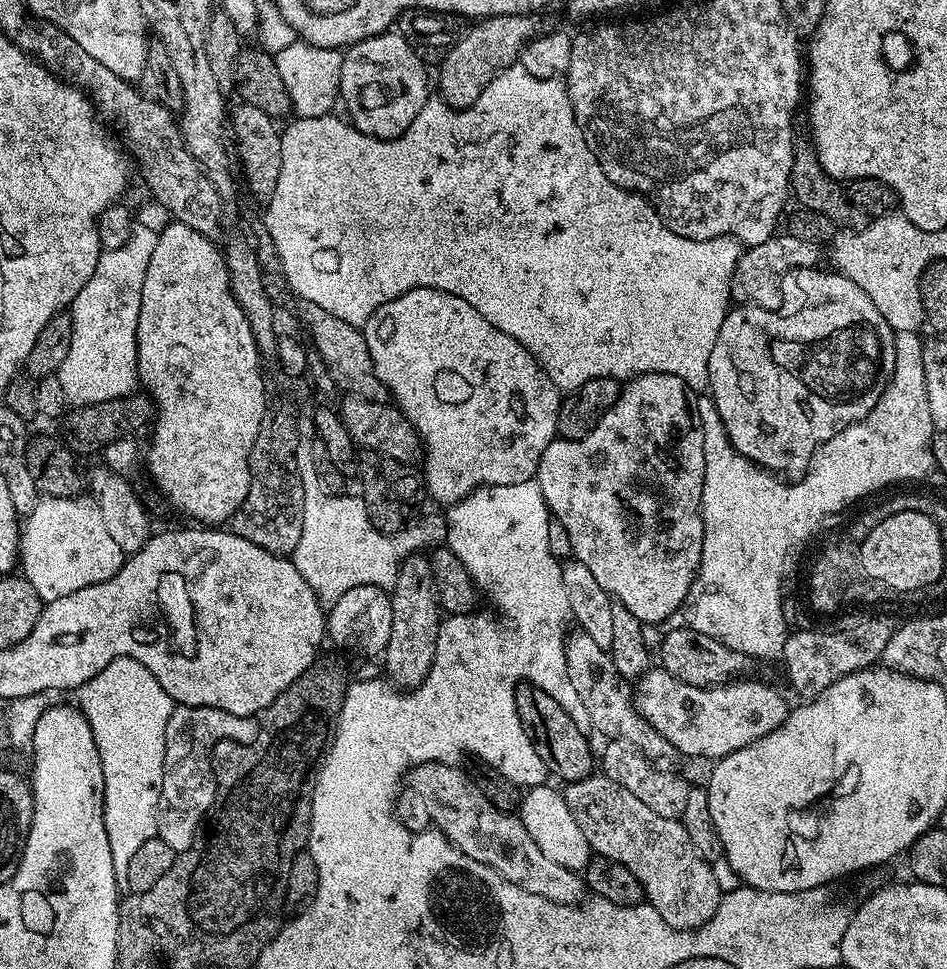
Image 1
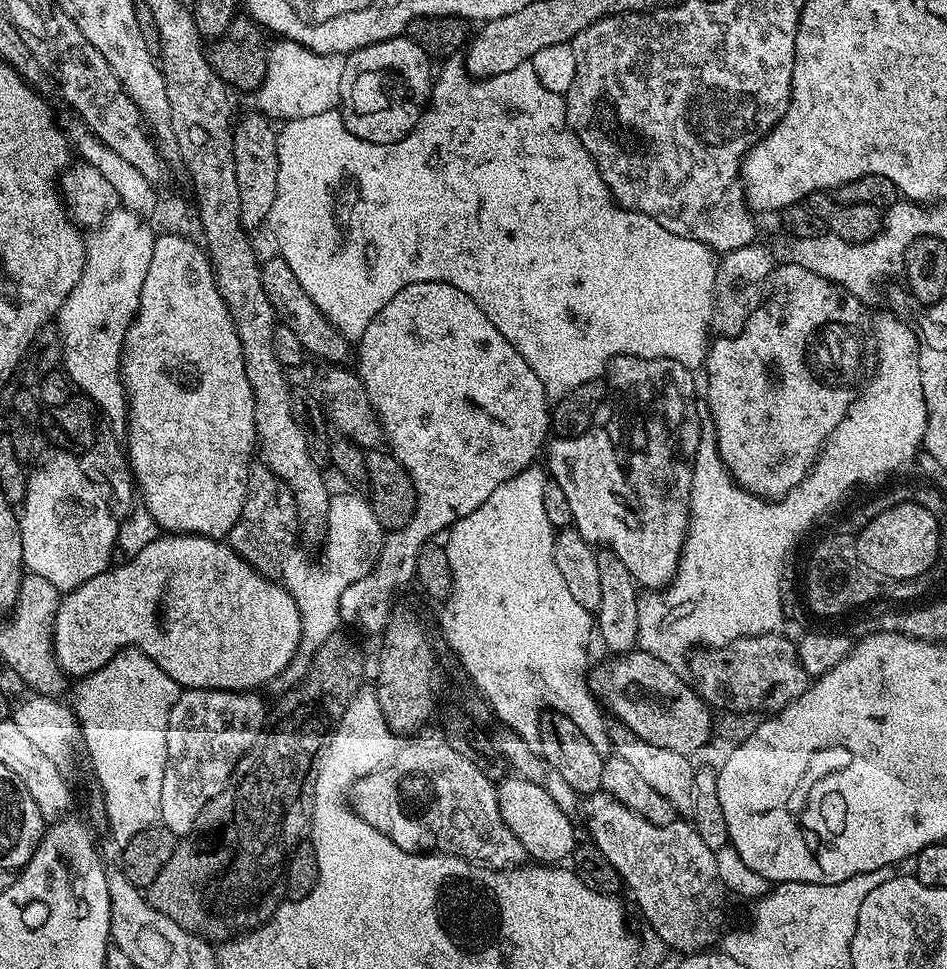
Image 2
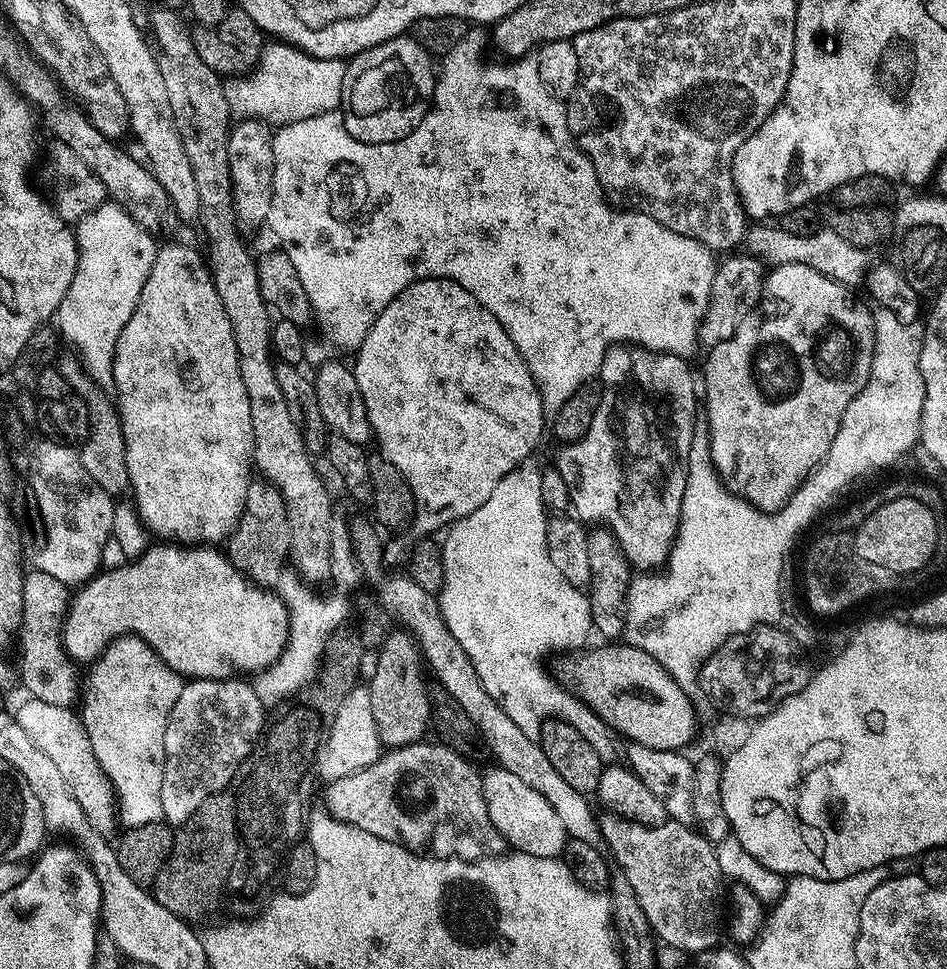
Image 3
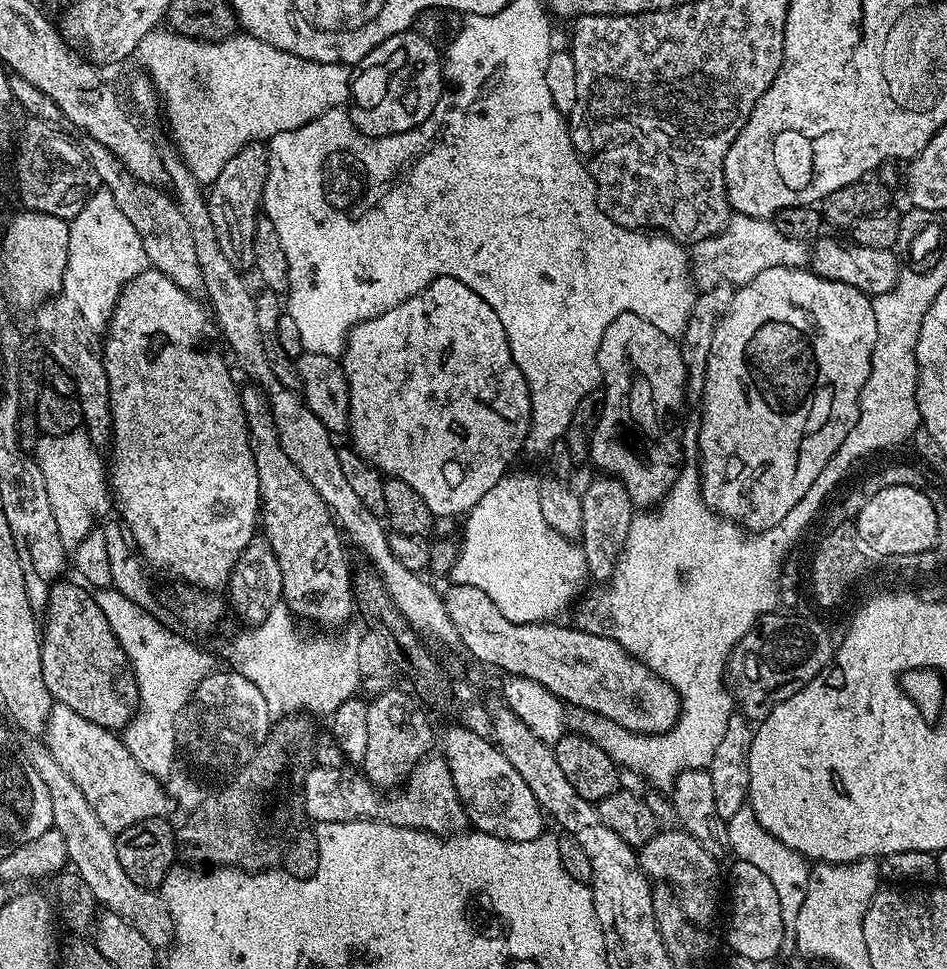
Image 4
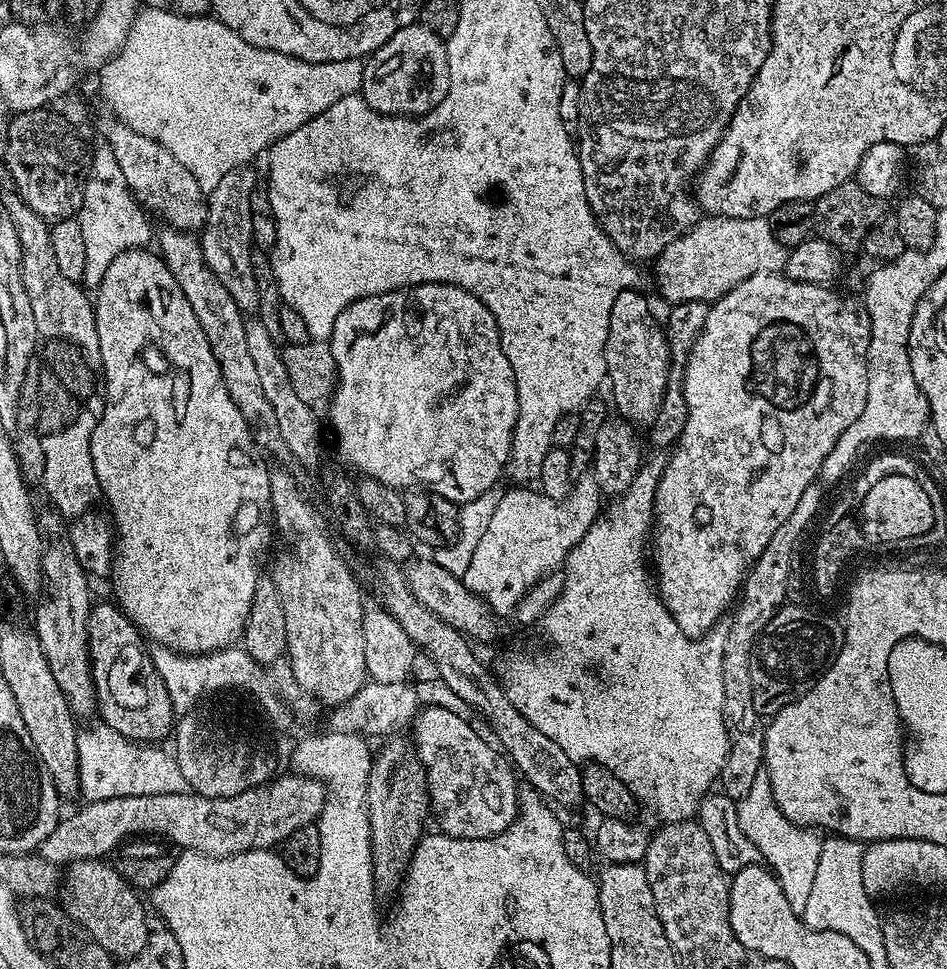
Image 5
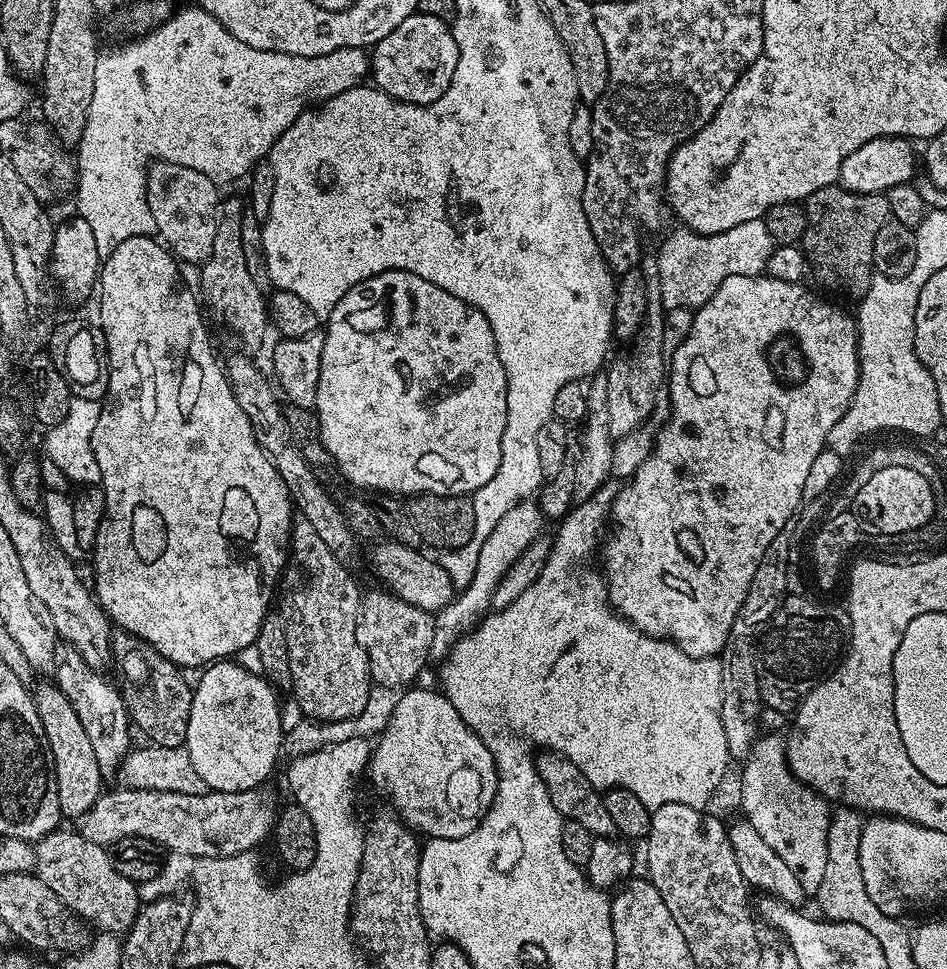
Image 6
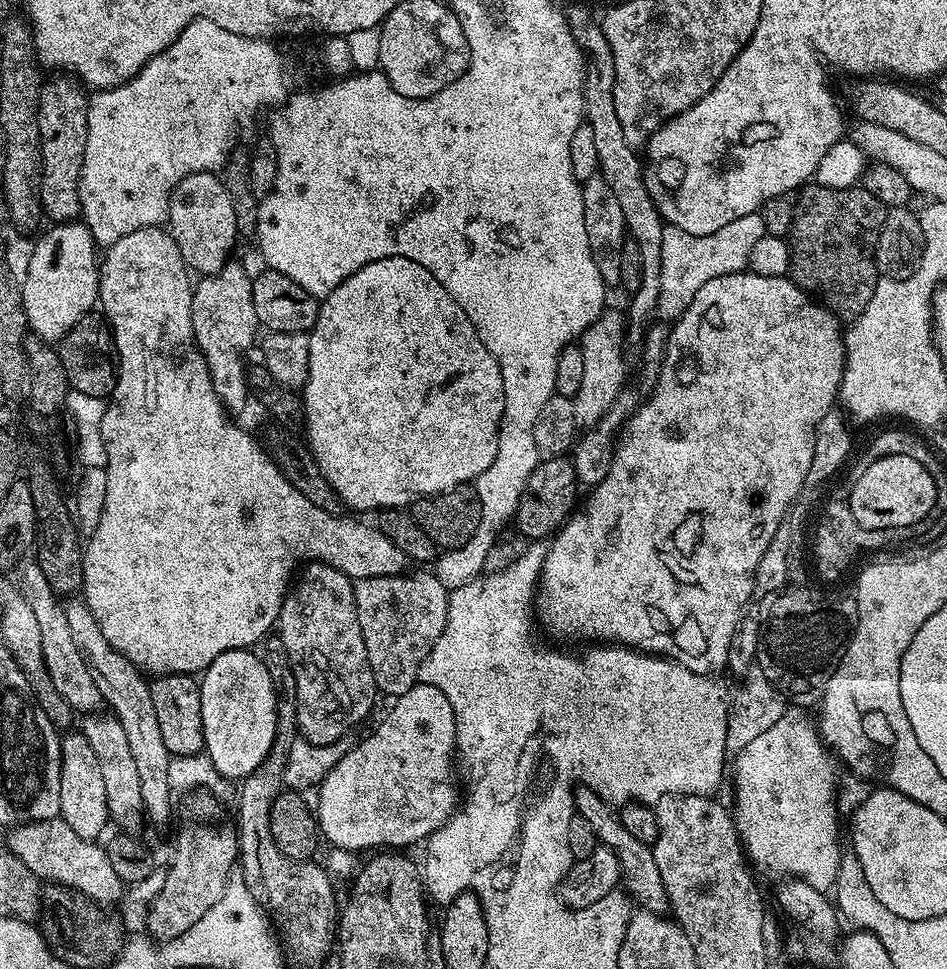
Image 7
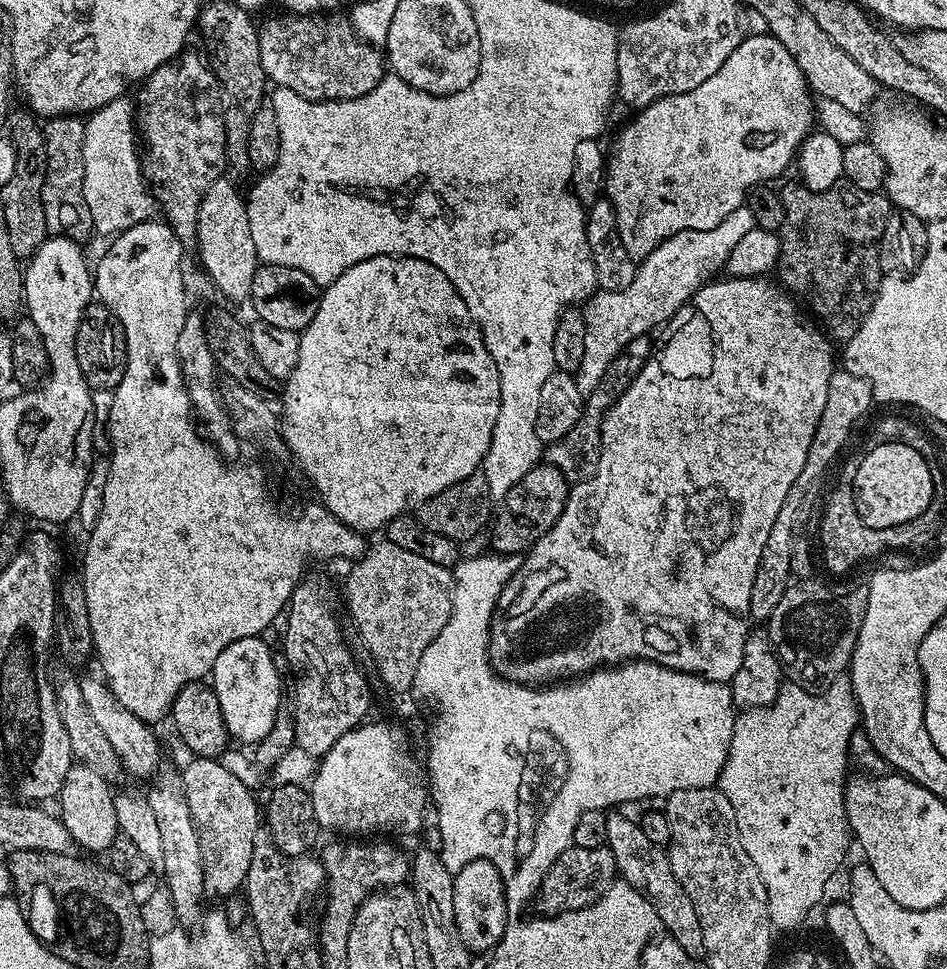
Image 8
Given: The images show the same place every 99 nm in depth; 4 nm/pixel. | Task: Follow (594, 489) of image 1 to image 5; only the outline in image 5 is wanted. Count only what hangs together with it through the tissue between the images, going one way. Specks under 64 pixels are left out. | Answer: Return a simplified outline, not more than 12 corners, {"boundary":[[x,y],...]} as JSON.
{"boundary":[[635,287],[608,311],[607,387],[648,426],[668,393],[668,343]]}

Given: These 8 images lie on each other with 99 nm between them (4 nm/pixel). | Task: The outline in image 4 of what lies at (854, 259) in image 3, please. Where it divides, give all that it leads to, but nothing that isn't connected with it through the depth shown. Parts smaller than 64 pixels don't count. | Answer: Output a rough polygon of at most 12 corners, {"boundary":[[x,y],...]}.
{"boundary":[[733,215],[691,245],[697,289],[803,268],[808,244],[771,219]]}

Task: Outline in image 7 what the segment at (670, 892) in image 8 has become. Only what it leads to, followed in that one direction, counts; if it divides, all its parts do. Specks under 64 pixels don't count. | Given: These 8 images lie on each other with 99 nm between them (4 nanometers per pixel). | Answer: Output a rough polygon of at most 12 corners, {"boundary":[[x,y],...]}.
{"boundary":[[592,788],[575,789],[575,815],[618,858],[623,891],[643,911],[669,911],[652,845],[622,826]]}

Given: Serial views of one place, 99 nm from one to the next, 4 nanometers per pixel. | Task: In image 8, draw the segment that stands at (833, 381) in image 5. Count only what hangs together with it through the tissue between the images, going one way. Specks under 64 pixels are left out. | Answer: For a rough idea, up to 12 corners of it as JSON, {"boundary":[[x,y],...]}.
{"boundary":[[701,284],[506,582],[503,680],[730,682],[829,337]]}

